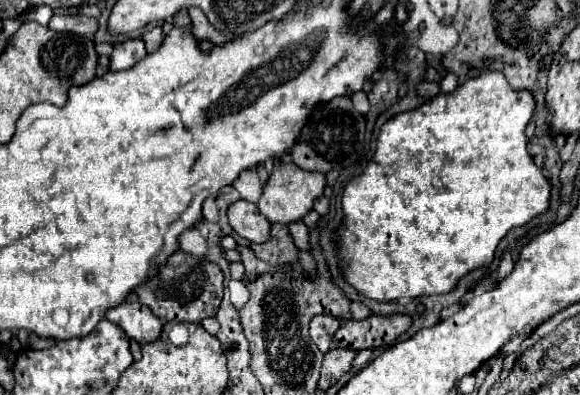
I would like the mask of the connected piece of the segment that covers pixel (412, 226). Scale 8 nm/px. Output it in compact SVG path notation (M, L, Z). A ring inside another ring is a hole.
M487 71L475 79L465 81L453 93L447 93L447 95L441 93L433 97L431 101L423 103L419 109L399 113L393 119L389 119L381 127L373 161L367 165L367 169L359 177L349 181L343 193L345 219L343 219L343 227L337 231L339 235L337 241L341 245L341 259L343 259L343 271L345 271L347 283L351 283L361 295L369 299L397 301L403 297L425 297L425 295L449 293L457 287L459 279L465 277L467 273L479 267L489 267L499 241L509 233L509 229L527 225L531 219L543 215L551 205L551 181L549 177L545 177L543 169L535 165L533 157L527 151L529 139L525 135L525 127L533 119L533 111L535 111L535 97L531 91L513 89L501 71Z

